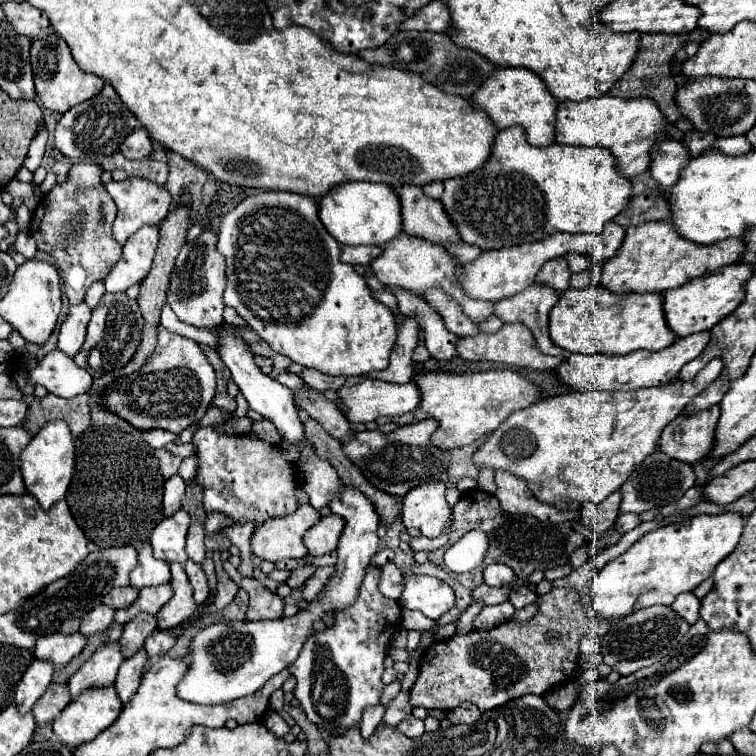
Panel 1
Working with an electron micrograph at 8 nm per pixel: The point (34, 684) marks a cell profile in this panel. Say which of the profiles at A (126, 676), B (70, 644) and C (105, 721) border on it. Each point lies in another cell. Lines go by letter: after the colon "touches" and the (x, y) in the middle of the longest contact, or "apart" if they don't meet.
A: apart
B: touches (45, 660)
C: apart

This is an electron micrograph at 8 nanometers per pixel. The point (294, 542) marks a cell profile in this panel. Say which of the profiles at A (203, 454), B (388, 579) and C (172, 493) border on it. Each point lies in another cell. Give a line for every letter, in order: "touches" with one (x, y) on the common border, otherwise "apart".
A: touches (282, 516)
B: apart
C: apart

